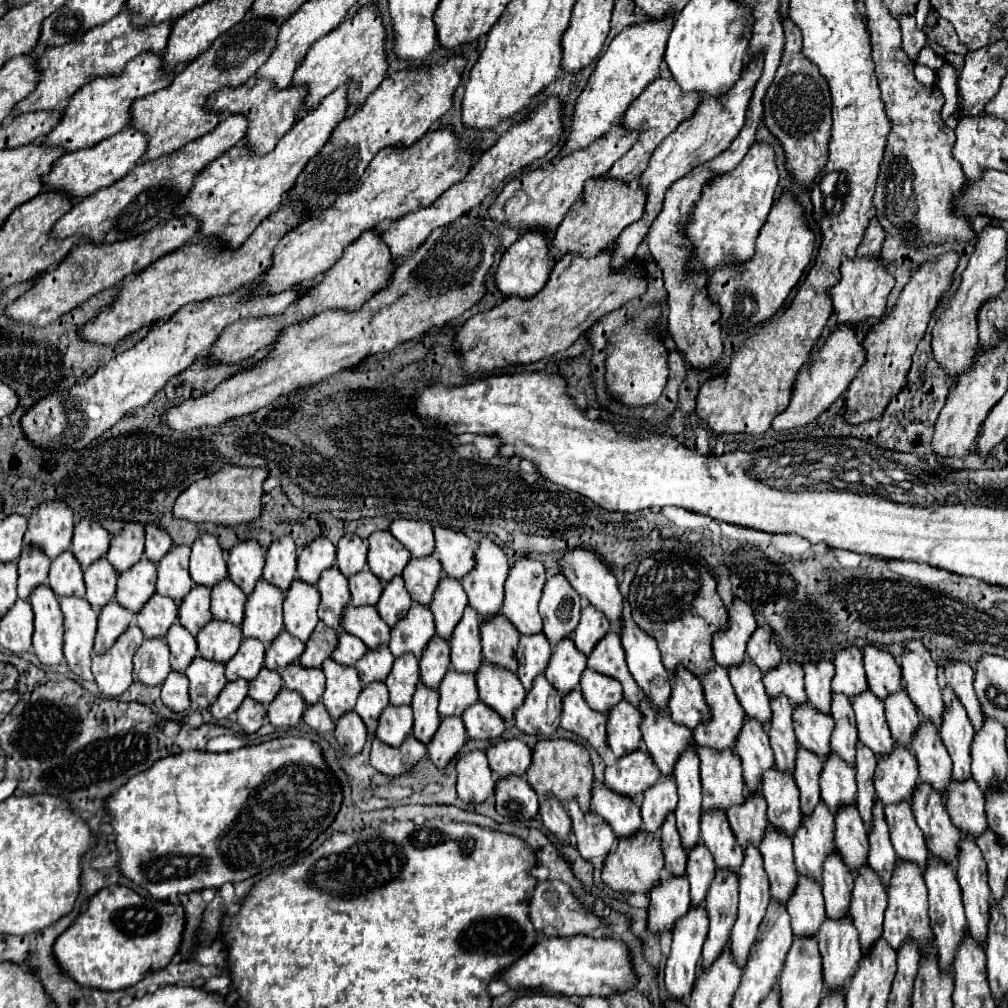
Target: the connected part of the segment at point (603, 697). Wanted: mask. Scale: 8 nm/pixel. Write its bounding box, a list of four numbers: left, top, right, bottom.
[581,669,623,713]

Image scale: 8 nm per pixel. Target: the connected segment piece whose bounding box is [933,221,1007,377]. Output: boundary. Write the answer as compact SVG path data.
M989 221L983 227L983 231L979 233L975 251L969 257L969 265L961 275L961 285L953 293L949 307L937 317L937 323L933 327L933 355L951 377L959 377L961 373L965 373L977 355L977 349L979 349L977 311L979 311L979 307L989 297L1001 293L1007 285L1007 281L1005 281L1005 269L1007 269L1005 245L1007 245L1005 229L999 229L999 225L993 225Z

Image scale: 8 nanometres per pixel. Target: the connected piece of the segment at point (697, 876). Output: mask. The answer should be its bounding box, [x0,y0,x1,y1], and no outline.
[685,841,715,905]

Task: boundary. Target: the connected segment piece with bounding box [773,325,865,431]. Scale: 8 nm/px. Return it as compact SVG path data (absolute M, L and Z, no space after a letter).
M837 325L833 333L825 339L825 343L811 353L809 361L803 365L797 381L793 385L793 395L789 407L773 419L773 429L793 429L815 421L839 395L843 395L865 363L865 349L863 339L857 337L855 325Z

